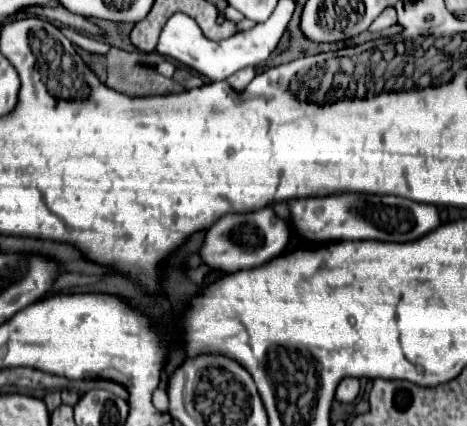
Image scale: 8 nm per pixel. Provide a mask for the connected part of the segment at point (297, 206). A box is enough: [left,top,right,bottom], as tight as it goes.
[288,193,440,243]

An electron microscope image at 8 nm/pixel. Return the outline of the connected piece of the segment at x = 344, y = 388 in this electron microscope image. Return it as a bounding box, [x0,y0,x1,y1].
[336,377,360,403]

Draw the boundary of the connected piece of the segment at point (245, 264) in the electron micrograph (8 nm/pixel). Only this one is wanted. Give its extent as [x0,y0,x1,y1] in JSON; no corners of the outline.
[202,207,290,273]

